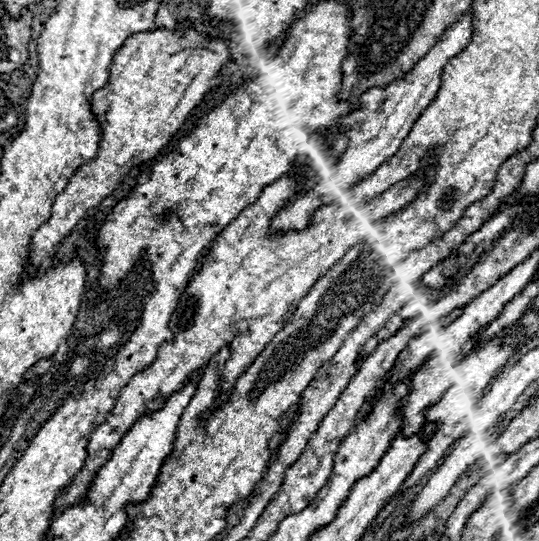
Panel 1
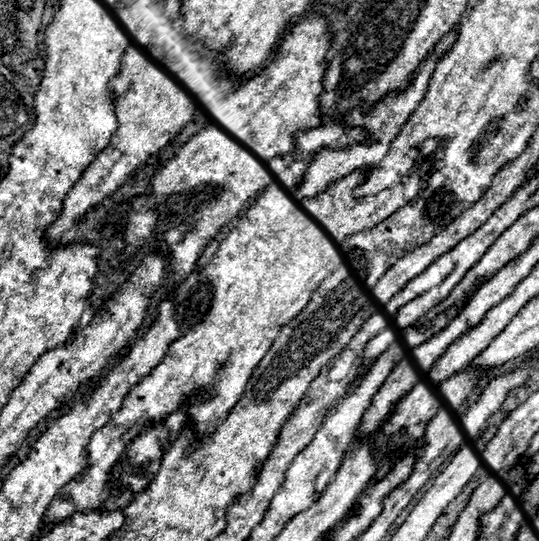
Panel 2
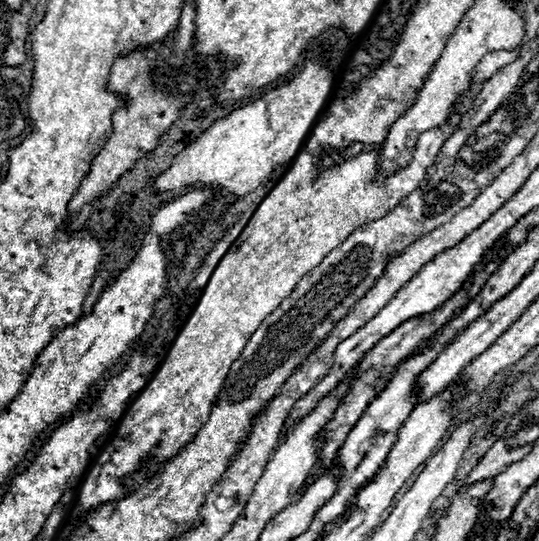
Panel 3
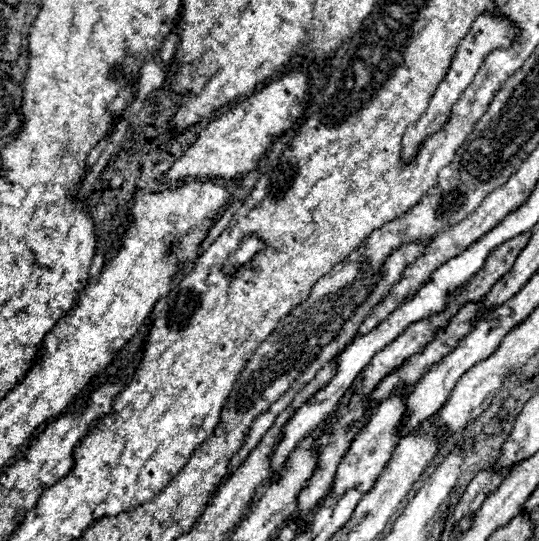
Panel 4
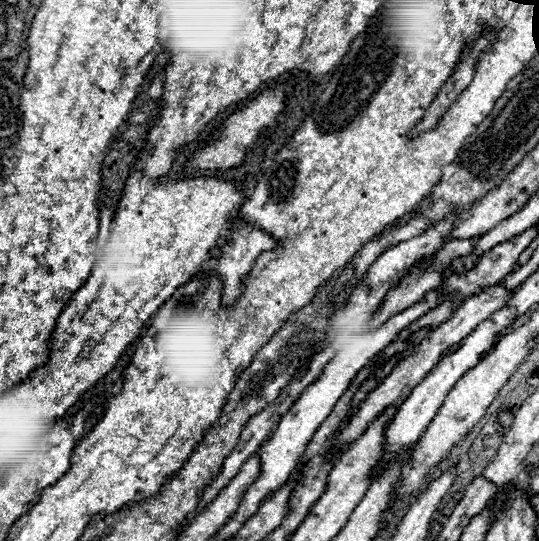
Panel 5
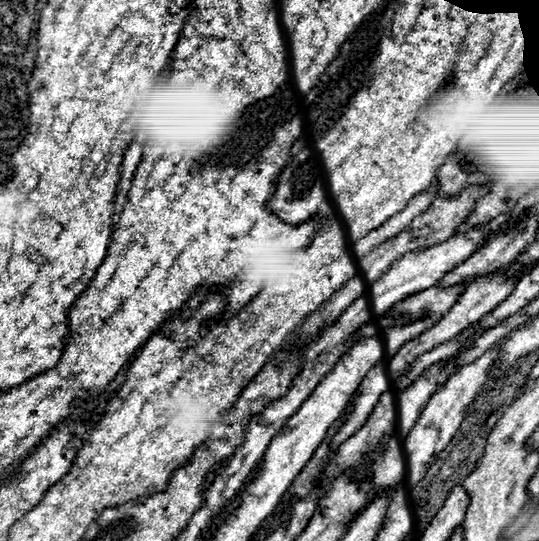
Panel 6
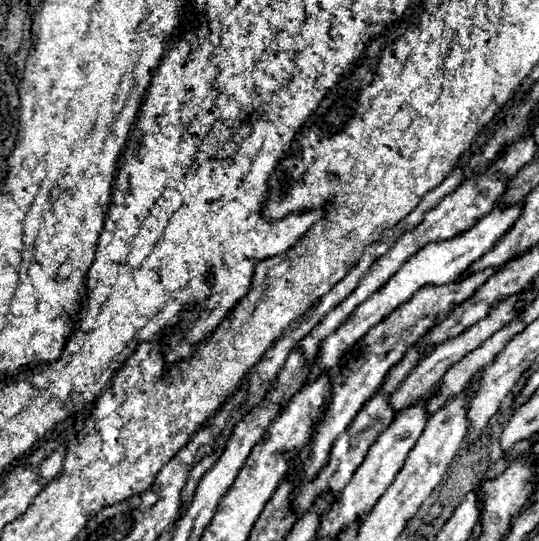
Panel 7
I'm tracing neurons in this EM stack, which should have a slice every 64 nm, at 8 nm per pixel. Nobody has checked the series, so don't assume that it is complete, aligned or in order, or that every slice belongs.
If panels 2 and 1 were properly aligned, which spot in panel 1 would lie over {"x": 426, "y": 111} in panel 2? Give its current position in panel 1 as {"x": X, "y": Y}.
{"x": 434, "y": 107}

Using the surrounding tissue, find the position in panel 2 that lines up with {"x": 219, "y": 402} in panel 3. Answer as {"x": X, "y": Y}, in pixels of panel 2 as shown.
{"x": 239, "y": 406}

